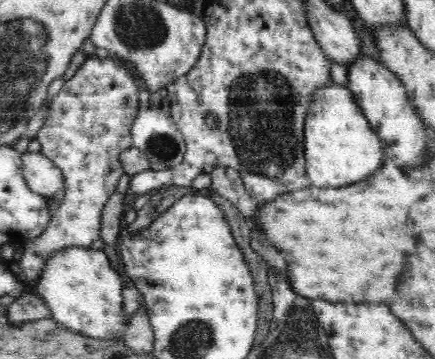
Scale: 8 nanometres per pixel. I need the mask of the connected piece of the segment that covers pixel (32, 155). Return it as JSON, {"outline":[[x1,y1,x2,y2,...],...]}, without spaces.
{"outline":[[40,151,22,153,21,169,30,190,47,199,64,188,62,171]]}

